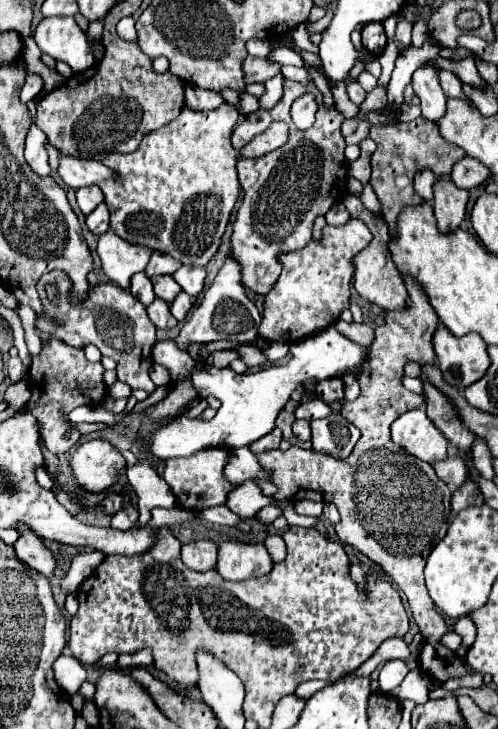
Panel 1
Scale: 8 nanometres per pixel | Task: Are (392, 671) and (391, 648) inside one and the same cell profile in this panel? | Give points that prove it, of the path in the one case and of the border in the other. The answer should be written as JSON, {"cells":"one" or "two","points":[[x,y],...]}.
{"cells":"two","points":[[384,664],[385,662],[394,659],[399,659],[400,661],[404,661],[404,663],[406,663],[409,671]]}

